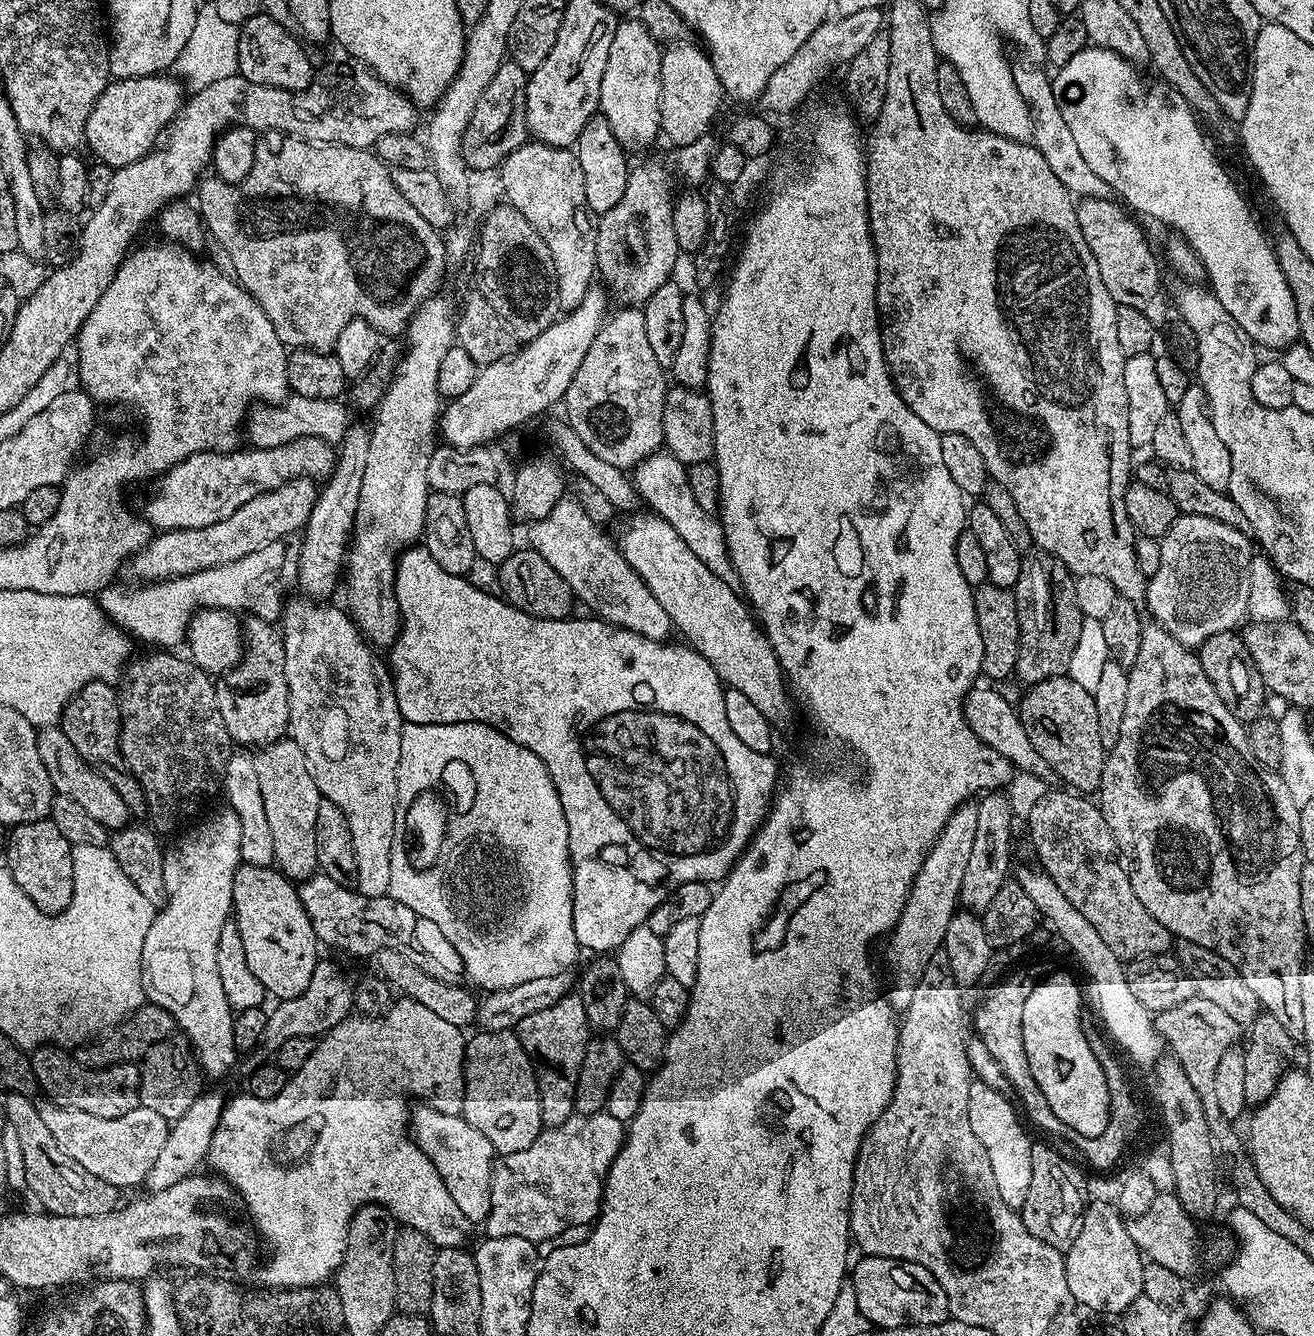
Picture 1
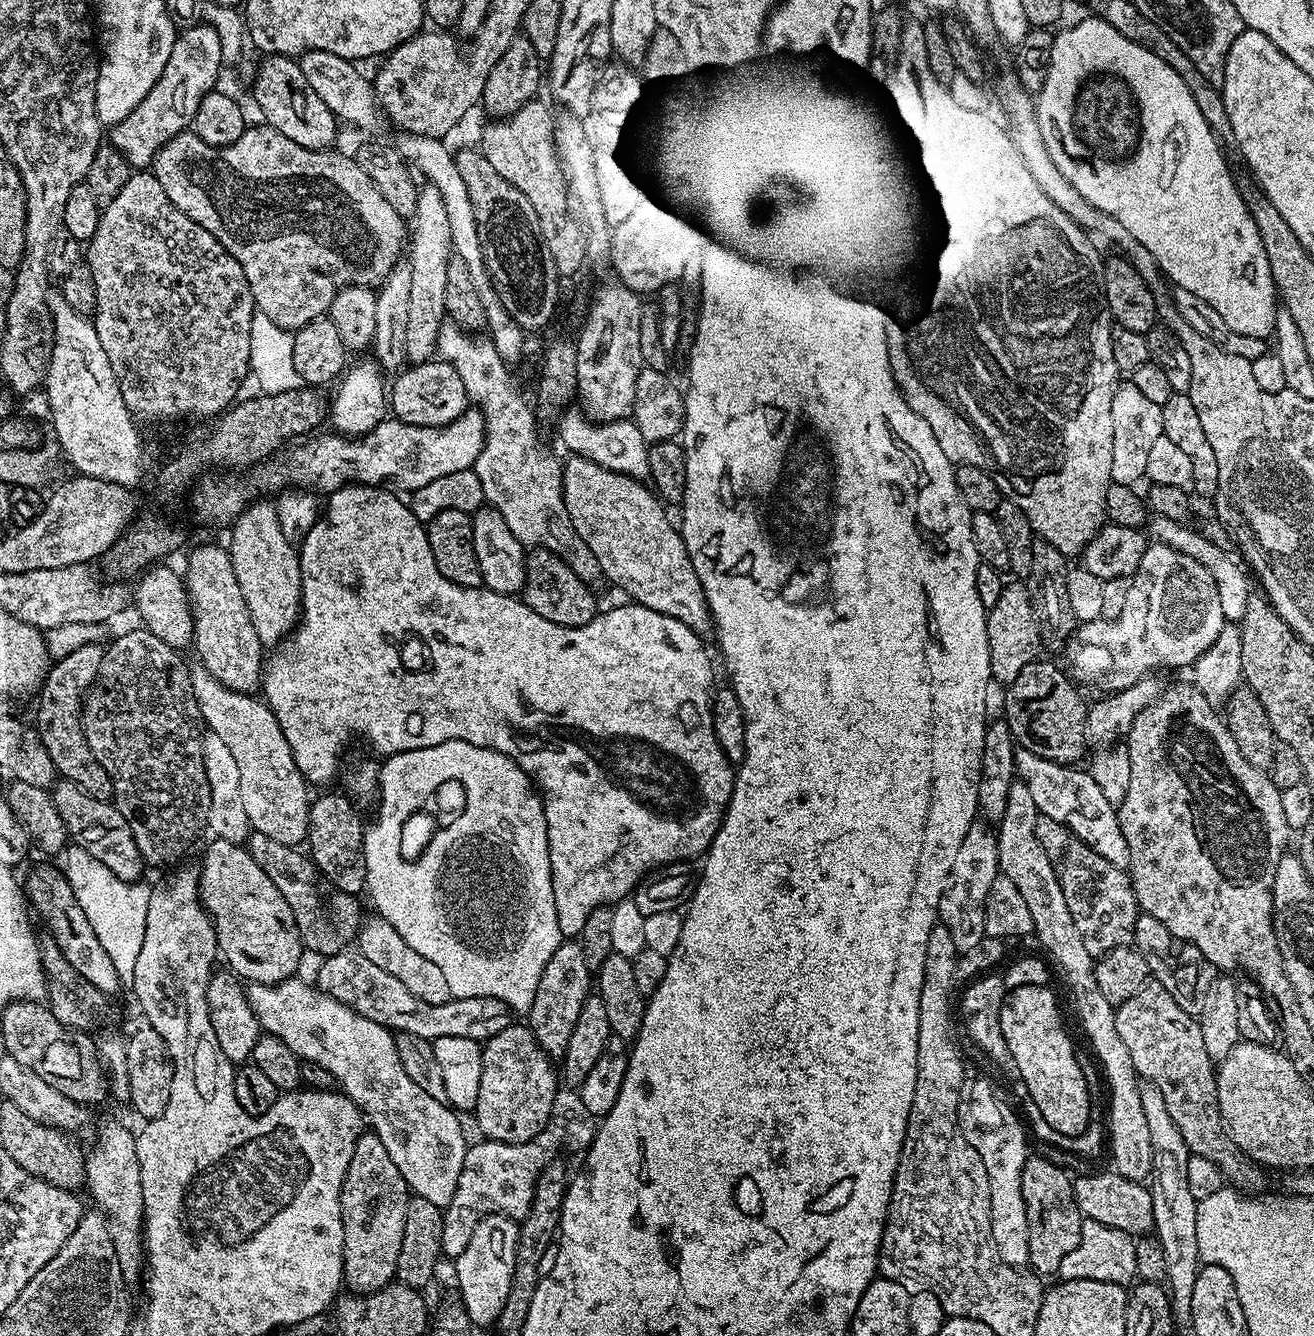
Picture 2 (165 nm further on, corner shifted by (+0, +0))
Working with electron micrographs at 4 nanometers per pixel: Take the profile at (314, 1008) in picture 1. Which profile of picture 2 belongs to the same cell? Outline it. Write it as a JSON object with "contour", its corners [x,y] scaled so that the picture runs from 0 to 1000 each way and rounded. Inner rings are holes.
{"contour":[[[273,711],[255,713],[253,716],[246,716],[243,720],[240,739],[299,773],[309,772],[310,774],[318,775],[326,779],[333,777],[358,777],[368,780],[388,766],[387,752],[372,746],[351,749],[345,747],[336,751],[321,750],[321,747],[315,747],[315,744],[312,744],[312,741],[309,741],[309,738],[306,738],[300,729],[294,729],[294,726],[285,723],[285,720],[282,720],[282,717],[279,717]]]}

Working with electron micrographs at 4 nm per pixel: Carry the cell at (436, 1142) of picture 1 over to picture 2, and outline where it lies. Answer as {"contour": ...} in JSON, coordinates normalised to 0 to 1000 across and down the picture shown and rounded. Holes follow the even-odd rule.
{"contour":[[[223,732],[221,734],[215,734],[214,737],[193,737],[188,737],[187,742],[189,744],[189,749],[193,756],[193,759],[198,763],[198,769],[205,775],[210,775],[212,778],[216,780],[218,783],[221,783],[221,786],[224,786],[224,789],[228,790],[229,794],[237,796],[241,796],[244,799],[247,799],[254,808],[256,808],[258,814],[260,815],[263,820],[271,826],[274,829],[275,833],[279,836],[279,841],[282,842],[282,847],[285,847],[286,851],[291,855],[291,858],[294,858],[294,864],[297,864],[297,870],[300,870],[300,873],[303,873],[303,876],[306,879],[306,882],[311,885],[311,890],[316,894],[320,895],[324,900],[330,900],[330,903],[333,903],[336,906],[341,903],[342,900],[346,897],[346,891],[349,888],[349,882],[353,875],[355,870],[355,864],[358,859],[358,853],[353,851],[353,844],[350,842],[351,836],[339,825],[334,824],[327,821],[320,814],[317,812],[309,804],[308,799],[306,798],[306,794],[303,790],[303,785],[301,782],[300,775],[296,770],[291,769],[288,765],[285,765],[282,762],[279,762],[275,759],[272,759],[266,753],[263,753],[260,750],[257,750],[254,747],[251,747],[243,740],[234,737],[229,732]]]}

